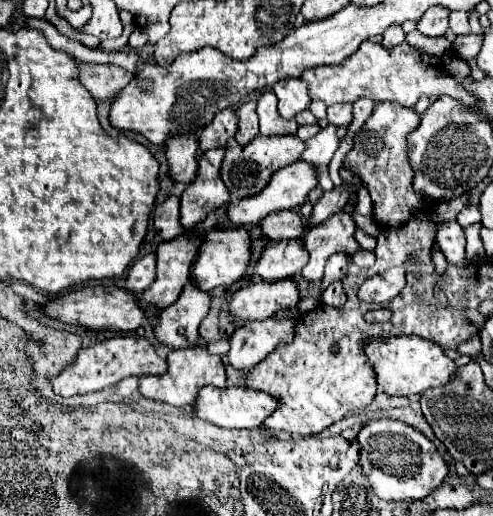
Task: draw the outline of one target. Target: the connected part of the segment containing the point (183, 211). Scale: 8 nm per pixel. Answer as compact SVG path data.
M210 149L198 159L198 175L180 195L180 223L184 229L192 229L204 221L206 215L228 203L230 193L220 177L220 165L224 149Z

